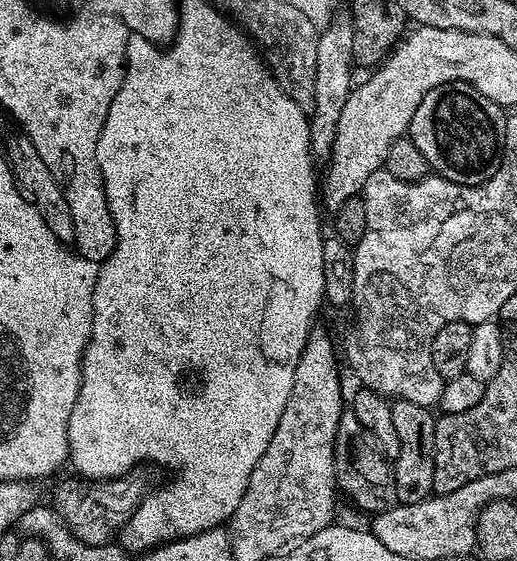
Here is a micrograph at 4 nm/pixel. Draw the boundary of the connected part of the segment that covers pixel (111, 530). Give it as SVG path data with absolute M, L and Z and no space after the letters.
M128 475L108 481L93 481L90 479L74 479L63 481L55 489L53 508L66 521L67 526L81 539L81 543L90 545L106 545L116 536L117 530L134 513L139 502L147 496L149 486L143 477Z

